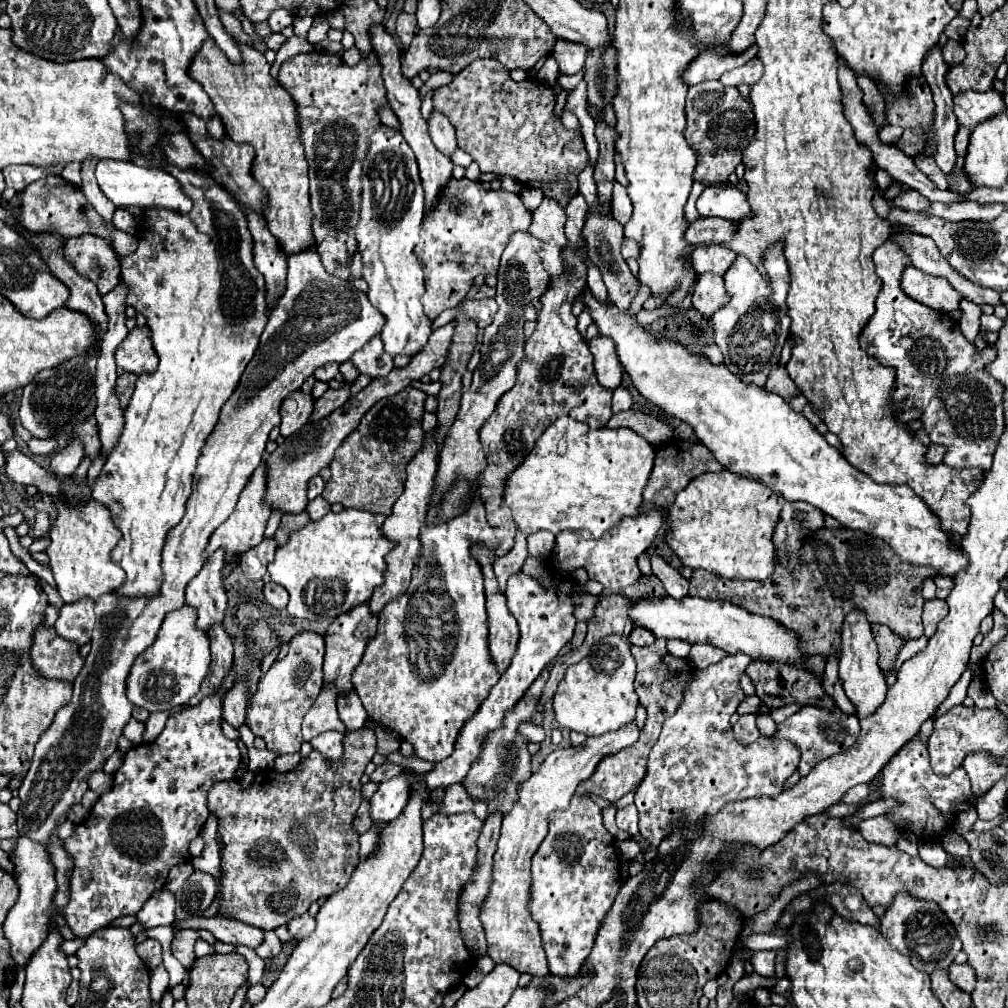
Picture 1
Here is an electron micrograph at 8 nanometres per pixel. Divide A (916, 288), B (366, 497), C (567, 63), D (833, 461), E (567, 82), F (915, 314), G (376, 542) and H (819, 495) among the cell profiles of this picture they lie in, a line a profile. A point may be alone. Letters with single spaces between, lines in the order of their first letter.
A
B
C
D H
E
F
G

